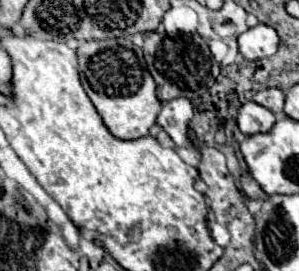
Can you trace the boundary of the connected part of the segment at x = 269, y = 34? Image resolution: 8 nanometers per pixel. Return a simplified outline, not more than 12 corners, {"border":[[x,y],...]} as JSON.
{"border":[[266,23],[238,37],[240,53],[250,61],[274,55],[280,43]]}

